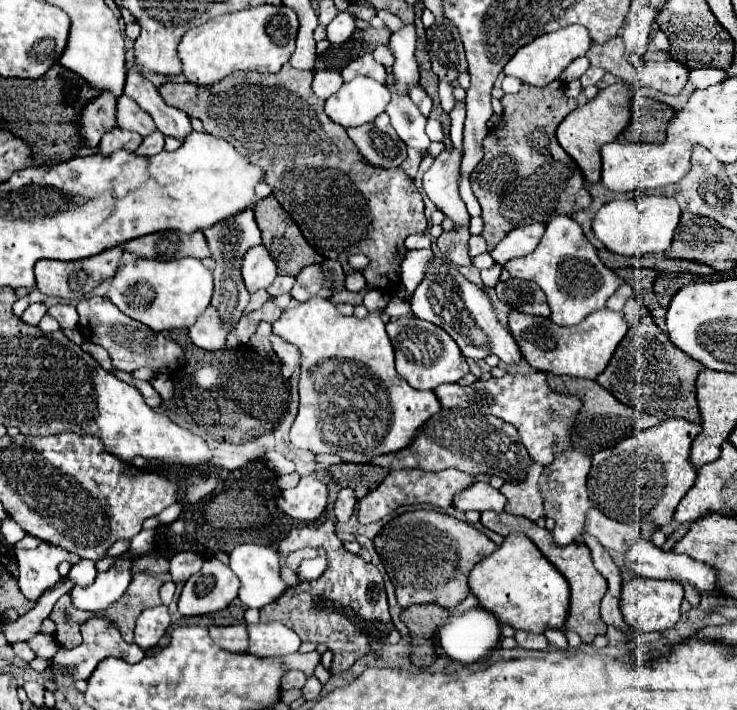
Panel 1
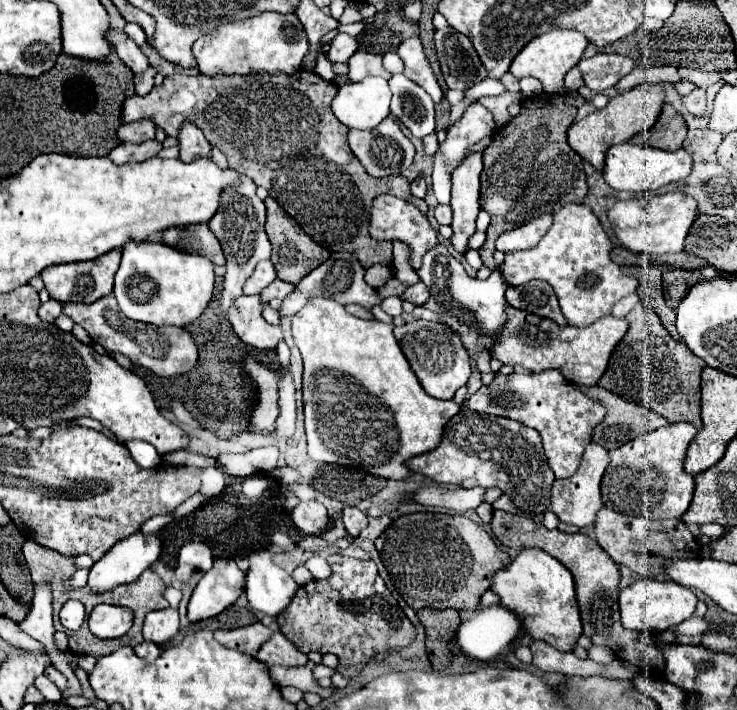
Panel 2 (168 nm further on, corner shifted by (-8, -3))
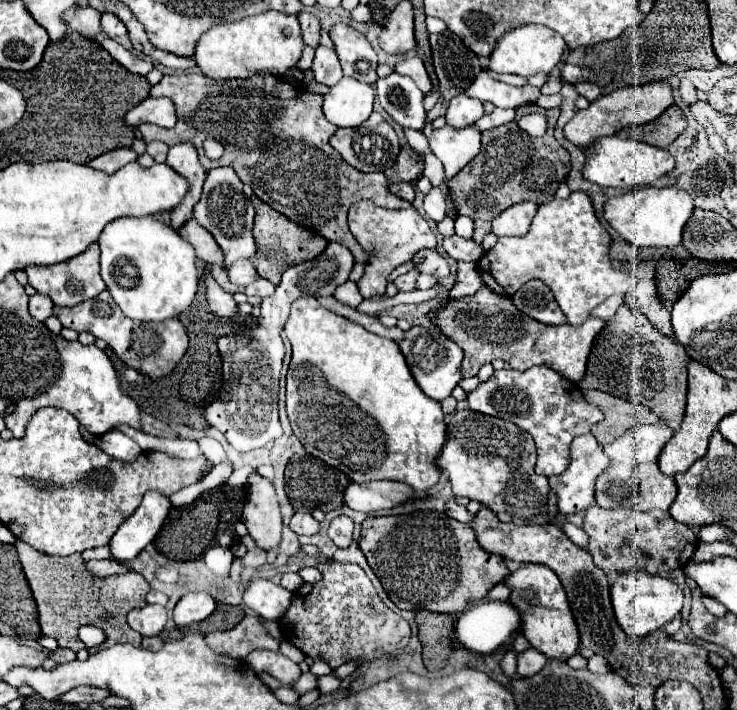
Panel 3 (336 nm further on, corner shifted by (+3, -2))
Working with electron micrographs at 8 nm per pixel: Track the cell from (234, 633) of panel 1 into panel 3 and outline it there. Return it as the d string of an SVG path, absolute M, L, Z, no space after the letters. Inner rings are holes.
M244 617L234 629L214 631L204 639L212 651L234 659L246 659L246 655L254 649L278 651L280 647L280 641L268 635L268 631L262 627L258 617Z

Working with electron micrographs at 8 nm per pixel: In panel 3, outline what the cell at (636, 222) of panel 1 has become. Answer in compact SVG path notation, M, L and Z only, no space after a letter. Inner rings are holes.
M642 187L620 197L612 197L604 205L604 217L624 239L638 247L674 247L682 241L682 229L692 215L692 209L692 197L678 187Z

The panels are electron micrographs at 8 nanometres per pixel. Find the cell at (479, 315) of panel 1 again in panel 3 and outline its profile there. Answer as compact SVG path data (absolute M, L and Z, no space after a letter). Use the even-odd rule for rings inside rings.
M422 249L412 257L412 261L420 273L432 273L438 279L442 279L450 273L446 259L436 249Z

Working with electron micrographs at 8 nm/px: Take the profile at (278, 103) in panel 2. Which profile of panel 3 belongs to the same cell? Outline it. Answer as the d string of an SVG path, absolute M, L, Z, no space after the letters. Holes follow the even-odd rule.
M188 73L184 79L164 75L164 79L150 89L150 95L154 97L170 97L176 105L176 115L178 121L172 129L156 127L150 123L144 123L140 127L140 135L144 141L162 141L168 147L176 143L192 143L200 155L200 163L206 171L214 167L232 167L236 175L240 177L242 183L248 183L254 189L254 195L258 195L264 203L272 205L276 211L292 219L294 223L306 227L308 231L322 235L328 241L336 241L344 247L348 247L358 263L368 261L368 253L358 245L358 241L352 237L348 229L348 209L352 203L358 199L372 199L378 207L388 207L388 209L402 209L410 207L408 201L402 201L394 197L388 191L388 183L384 173L360 173L354 167L348 167L340 155L332 149L328 143L330 137L334 135L336 127L324 117L322 113L322 95L308 93L298 85L292 85L284 81L282 77L264 73L264 75L254 75L250 79L232 79L232 81L212 81L202 73ZM212 137L222 141L224 145L224 155L218 161L210 161L204 155L202 143Z

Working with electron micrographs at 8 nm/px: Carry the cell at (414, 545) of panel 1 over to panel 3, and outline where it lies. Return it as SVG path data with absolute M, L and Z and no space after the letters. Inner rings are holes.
M420 511L420 513L408 513L408 515L394 515L394 517L368 517L362 523L362 535L358 539L358 545L380 579L384 591L388 593L390 601L398 609L428 609L434 613L462 613L470 605L470 601L480 601L488 595L488 591L502 583L510 571L504 565L504 559L498 555L486 553L478 541L474 531L448 517L446 513L436 511Z

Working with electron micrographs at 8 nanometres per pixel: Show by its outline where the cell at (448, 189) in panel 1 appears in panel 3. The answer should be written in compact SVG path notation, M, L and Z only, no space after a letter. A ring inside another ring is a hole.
M460 93L450 101L448 111L446 111L446 121L448 121L448 125L460 129L460 127L468 127L468 125L476 123L482 115L484 115L482 101L468 97L466 93Z

